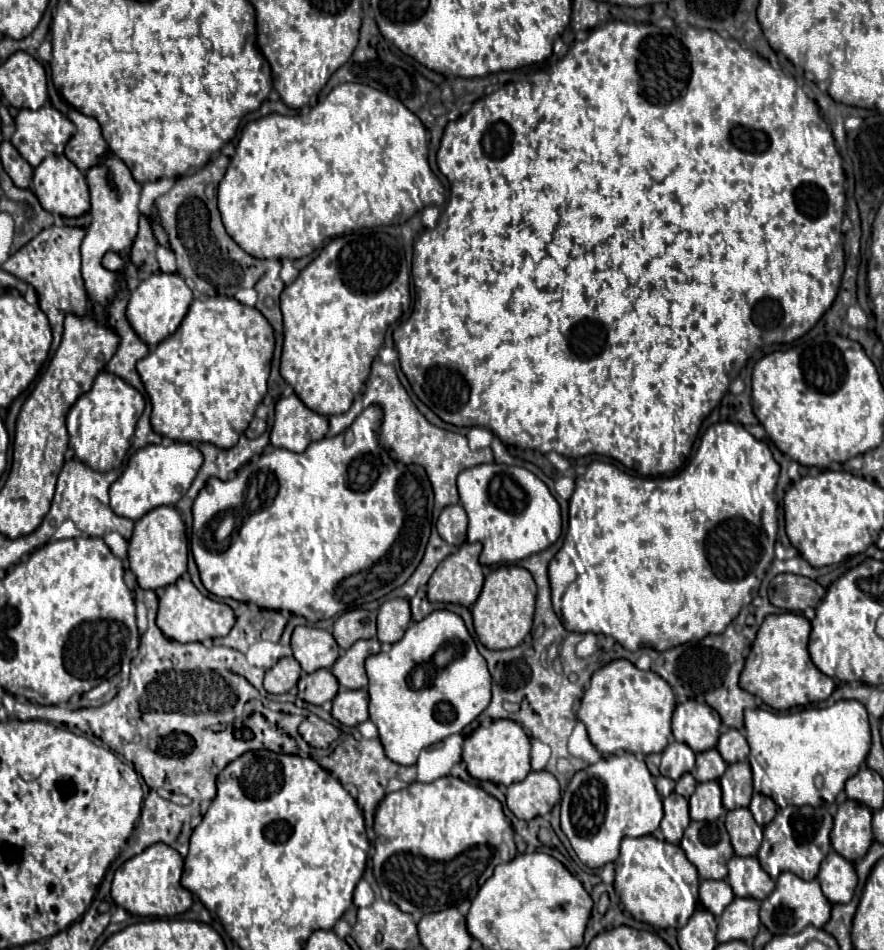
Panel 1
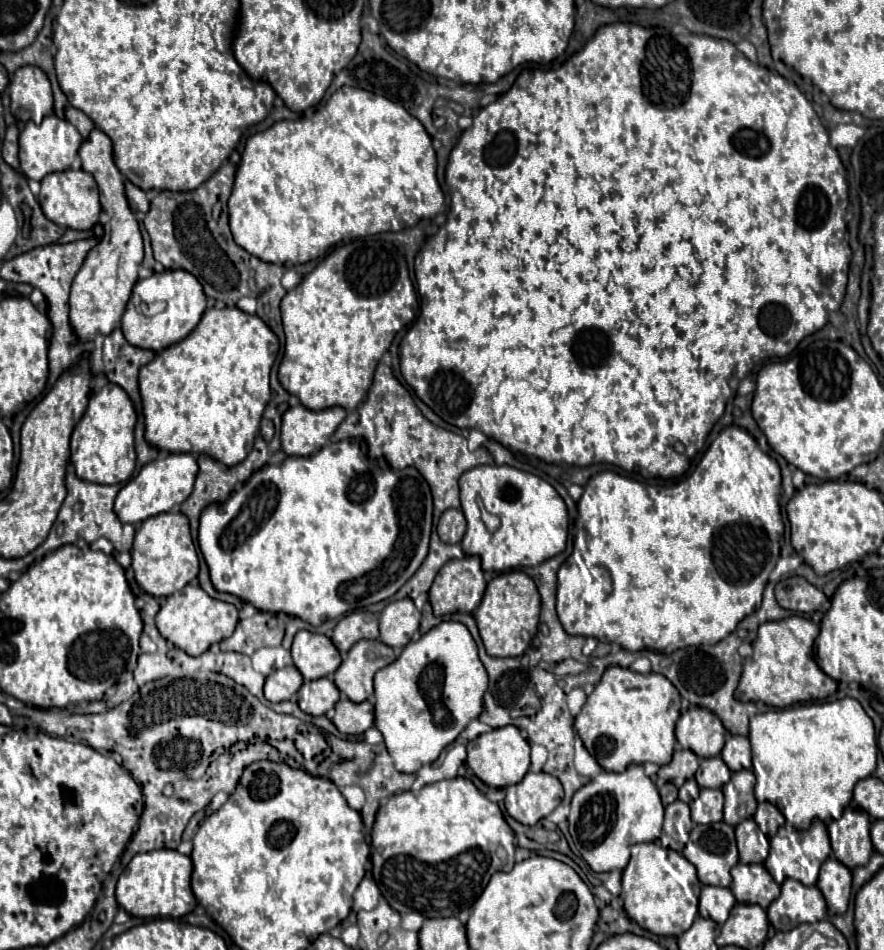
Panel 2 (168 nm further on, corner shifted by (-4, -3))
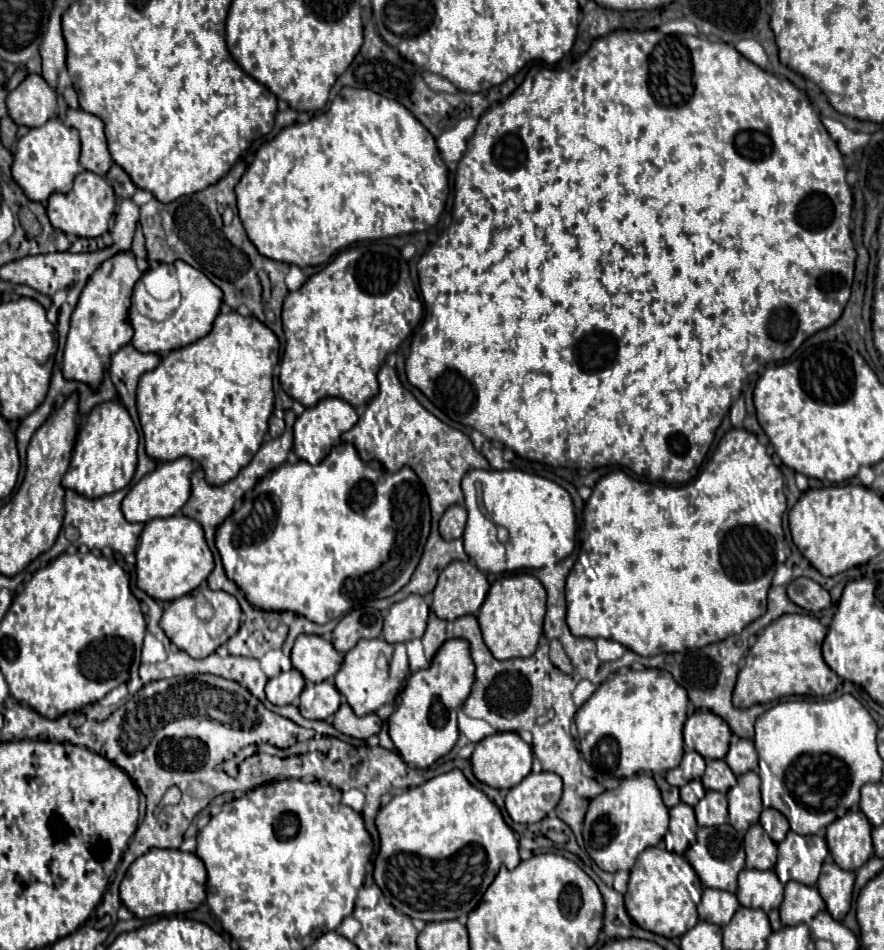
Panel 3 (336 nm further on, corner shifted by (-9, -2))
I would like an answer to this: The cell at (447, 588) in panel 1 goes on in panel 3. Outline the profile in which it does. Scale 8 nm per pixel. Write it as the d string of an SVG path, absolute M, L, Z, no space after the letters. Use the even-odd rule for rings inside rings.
M452 562L448 564L448 568L444 568L444 572L438 578L438 584L432 592L434 600L432 600L432 612L442 618L442 620L456 620L460 616L466 614L476 614L486 598L490 584L486 580L486 576L472 564L472 562Z

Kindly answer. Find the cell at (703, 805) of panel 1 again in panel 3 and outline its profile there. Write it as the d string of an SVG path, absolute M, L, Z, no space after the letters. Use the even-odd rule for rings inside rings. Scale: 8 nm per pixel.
M706 792L706 796L700 800L700 804L694 806L694 810L700 826L720 826L726 822L726 816L728 816L726 794Z

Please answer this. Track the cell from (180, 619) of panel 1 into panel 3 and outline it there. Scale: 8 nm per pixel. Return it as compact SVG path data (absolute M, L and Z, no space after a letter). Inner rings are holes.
M204 582L196 589L196 600L194 600L194 594L186 594L186 596L182 596L182 598L172 600L172 602L168 604L168 608L164 608L160 626L162 626L162 630L166 632L166 636L168 636L180 650L188 652L192 658L204 658L204 656L210 656L210 654L212 654L218 646L222 646L232 634L238 632L240 616L242 616L242 610L240 610L240 604L236 602L234 596L230 596L228 592L214 592L214 590L210 590L207 583ZM198 595L202 595L212 606L213 610L216 610L216 616L214 616L210 622L202 622L202 620L198 618L197 613L194 612Z

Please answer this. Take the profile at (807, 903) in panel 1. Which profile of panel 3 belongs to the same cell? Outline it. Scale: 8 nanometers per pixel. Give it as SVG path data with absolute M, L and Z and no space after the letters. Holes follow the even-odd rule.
M790 880L784 890L784 902L780 906L780 918L786 926L796 926L812 920L816 912L824 910L824 900L814 886L806 886Z

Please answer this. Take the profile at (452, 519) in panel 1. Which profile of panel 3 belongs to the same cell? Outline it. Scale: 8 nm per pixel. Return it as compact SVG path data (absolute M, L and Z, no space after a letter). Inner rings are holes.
M452 506L444 512L444 516L440 518L440 536L444 540L454 540L454 538L462 538L466 526L466 508L464 506Z

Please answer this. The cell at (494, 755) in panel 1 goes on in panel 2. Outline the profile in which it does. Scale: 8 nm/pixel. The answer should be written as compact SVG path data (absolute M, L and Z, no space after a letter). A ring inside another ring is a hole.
M515 725L493 729L467 743L467 765L489 787L515 785L529 771L529 743Z

